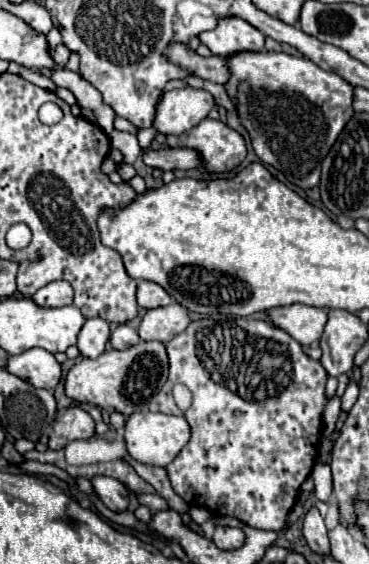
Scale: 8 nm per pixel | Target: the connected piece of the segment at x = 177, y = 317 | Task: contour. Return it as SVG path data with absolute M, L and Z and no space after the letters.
M171 302L169 306L147 310L139 326L139 336L141 340L159 340L165 344L175 334L183 332L189 326L189 322L191 318L187 308L183 308L177 302Z

